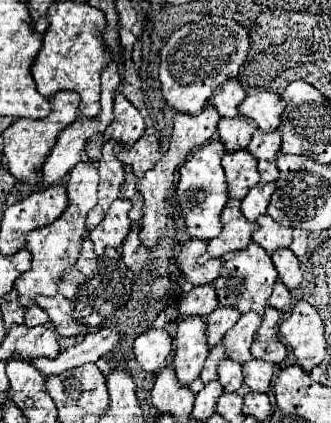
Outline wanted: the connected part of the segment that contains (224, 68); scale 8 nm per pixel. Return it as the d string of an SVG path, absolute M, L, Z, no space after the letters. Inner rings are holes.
M207 16L201 22L189 22L175 30L161 50L159 80L161 92L167 102L187 114L199 114L209 102L209 96L227 78L237 78L243 62L249 54L247 28L231 18Z

